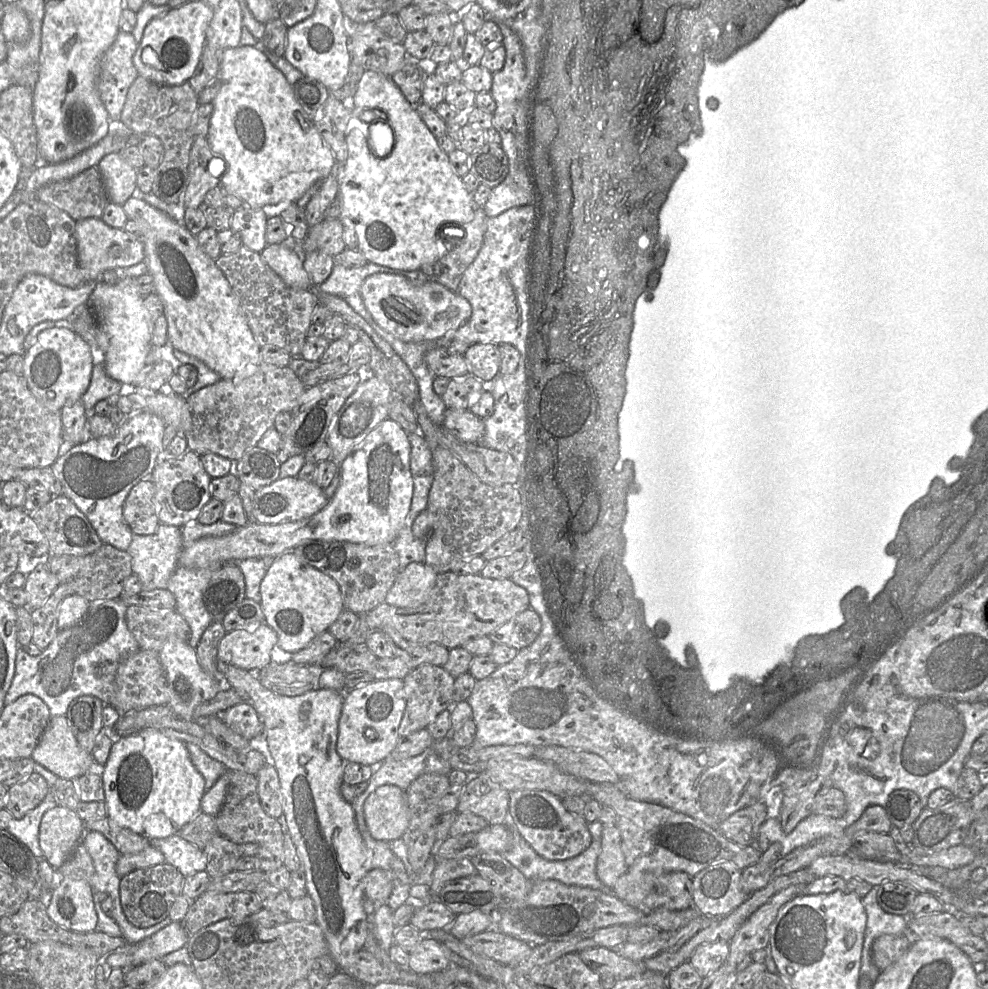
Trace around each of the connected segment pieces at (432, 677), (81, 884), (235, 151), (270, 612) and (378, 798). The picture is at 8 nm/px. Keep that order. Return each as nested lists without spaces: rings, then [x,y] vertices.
[[[423,664],[411,669],[403,679],[405,710],[398,728],[399,737],[426,729],[444,710],[450,710],[453,704],[454,679],[442,666]]]
[[[60,877],[57,886],[50,892],[47,914],[56,925],[67,930],[79,933],[95,931],[98,917],[90,884],[81,879]]]
[[[258,41],[256,46],[238,46],[223,50],[220,53],[219,75],[221,77],[221,88],[212,101],[214,109],[210,119],[207,140],[211,151],[216,156],[220,156],[226,163],[226,171],[221,177],[221,185],[230,193],[239,197],[252,209],[262,209],[267,205],[285,205],[296,202],[316,181],[325,179],[335,172],[335,158],[330,147],[295,99],[292,85],[288,83],[283,73],[269,61],[262,51],[260,41]]]
[[[292,551],[279,555],[268,568],[260,585],[264,623],[278,636],[277,645],[288,653],[305,648],[317,635],[328,631],[344,610],[337,582],[302,562]]]
[[[383,785],[373,791],[364,802],[363,812],[371,837],[378,841],[401,838],[409,825],[405,791],[395,785]]]

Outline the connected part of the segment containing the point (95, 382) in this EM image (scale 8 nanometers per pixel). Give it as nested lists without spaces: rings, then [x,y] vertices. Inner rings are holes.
[[[103,364],[94,365],[88,389],[82,396],[87,419],[95,415],[94,406],[100,400],[106,400],[119,394],[122,384],[109,377]]]

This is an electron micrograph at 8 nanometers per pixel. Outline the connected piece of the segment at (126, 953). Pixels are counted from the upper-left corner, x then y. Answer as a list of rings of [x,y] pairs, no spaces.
[[[180,894],[174,901],[168,917],[171,923],[136,944],[126,944],[109,953],[103,960],[110,968],[129,969],[165,955],[187,945],[188,935],[181,921],[187,914],[191,901]]]

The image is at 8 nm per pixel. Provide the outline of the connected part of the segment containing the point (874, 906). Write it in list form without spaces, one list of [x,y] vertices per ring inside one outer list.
[[[874,886],[862,899],[867,914],[863,949],[870,949],[869,962],[873,966],[875,966],[872,961],[872,945],[874,940],[885,934],[895,936],[908,934],[908,919],[910,918],[885,912],[877,900],[878,887]]]

